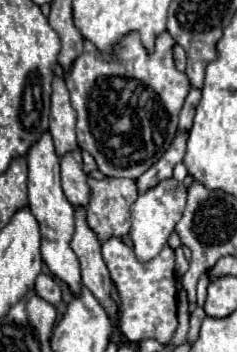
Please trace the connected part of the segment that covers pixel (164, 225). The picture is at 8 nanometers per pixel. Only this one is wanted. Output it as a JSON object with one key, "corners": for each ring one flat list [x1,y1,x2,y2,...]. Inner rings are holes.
{"corners":[[174,177,160,181,158,185,150,187,148,191,140,193,140,197,132,203,132,229,130,229,130,237,132,237,132,245,134,251,138,253,140,261,150,261,154,259,160,249,166,245,170,233,174,231,178,219,182,217,182,211,186,207,186,187,184,183,176,181]]}

